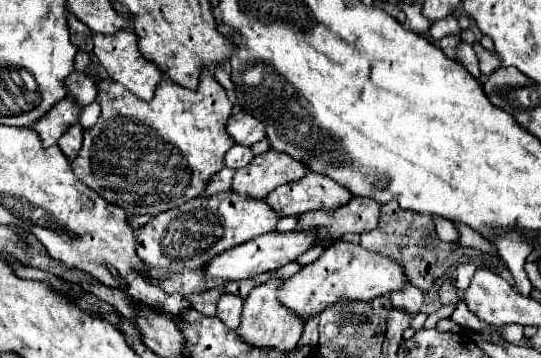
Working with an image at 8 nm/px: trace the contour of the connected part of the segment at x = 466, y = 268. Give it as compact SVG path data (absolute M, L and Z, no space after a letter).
M462 262L462 264L458 264L458 268L456 268L454 274L452 274L456 288L458 288L458 290L468 288L470 278L474 276L474 272L476 272L476 264L474 264L474 262Z

